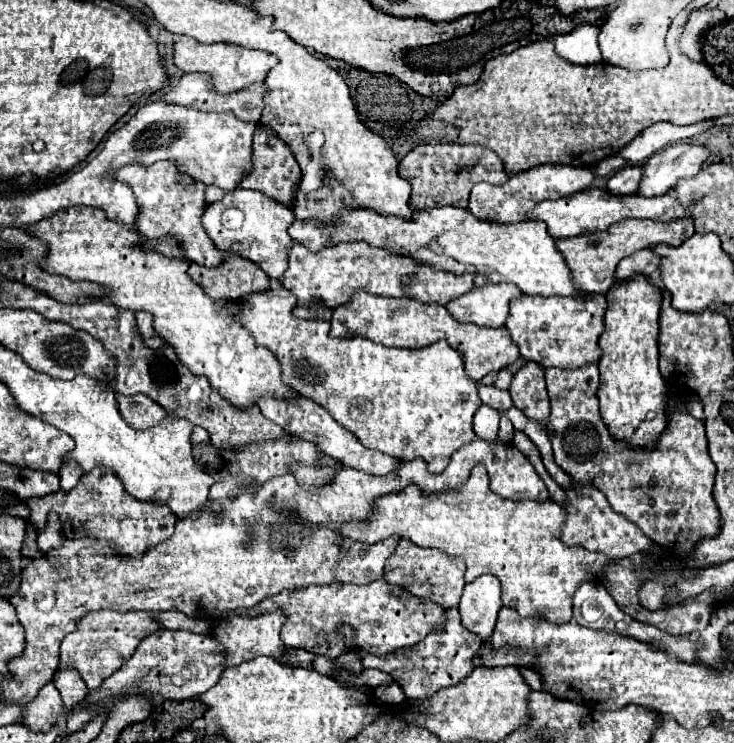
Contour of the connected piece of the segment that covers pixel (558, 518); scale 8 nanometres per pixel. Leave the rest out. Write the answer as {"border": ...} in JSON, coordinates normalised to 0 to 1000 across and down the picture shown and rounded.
{"border":[[[657,624],[643,630],[640,643],[632,649],[632,657],[621,662],[599,662],[599,665],[578,665],[567,654],[556,654],[545,662],[534,662],[523,670],[507,676],[510,689],[504,689],[504,700],[480,703],[466,711],[466,719],[477,727],[493,732],[512,732],[515,727],[526,727],[531,721],[556,724],[575,738],[597,738],[619,751],[629,751],[635,756],[635,783],[643,783],[654,773],[670,773],[684,786],[684,813],[700,818],[708,829],[741,832],[755,840],[771,840],[779,834],[779,802],[793,783],[817,783],[823,759],[834,754],[817,743],[801,743],[793,735],[771,735],[763,727],[763,713],[771,700],[771,686],[752,676],[698,676],[676,668],[668,659],[665,635],[659,635]]]}

